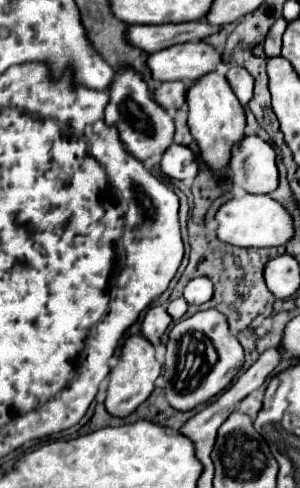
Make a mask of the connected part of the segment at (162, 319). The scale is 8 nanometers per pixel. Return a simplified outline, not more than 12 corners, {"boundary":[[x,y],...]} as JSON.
{"boundary":[[164,305],[148,309],[142,335],[160,345],[172,317]]}

